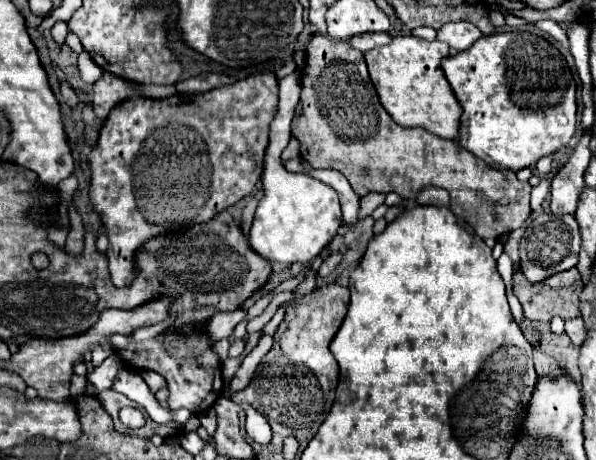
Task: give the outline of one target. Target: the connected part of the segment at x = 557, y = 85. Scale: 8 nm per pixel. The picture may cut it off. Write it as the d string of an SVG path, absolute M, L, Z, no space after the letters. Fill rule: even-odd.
M510 31L510 33L494 33L494 35L488 35L488 37L480 37L470 49L458 53L456 57L446 57L442 61L442 71L456 95L456 99L460 101L464 113L462 113L462 121L460 121L460 137L458 137L458 143L468 149L472 155L476 155L478 159L486 161L488 165L492 165L494 169L510 169L510 171L520 171L524 167L532 167L540 157L544 155L552 155L554 151L558 151L560 147L564 147L570 137L574 135L576 131L576 81L572 77L572 71L564 59L564 55L550 43L546 41L544 37L540 35L534 35L534 33L528 33L528 31Z

